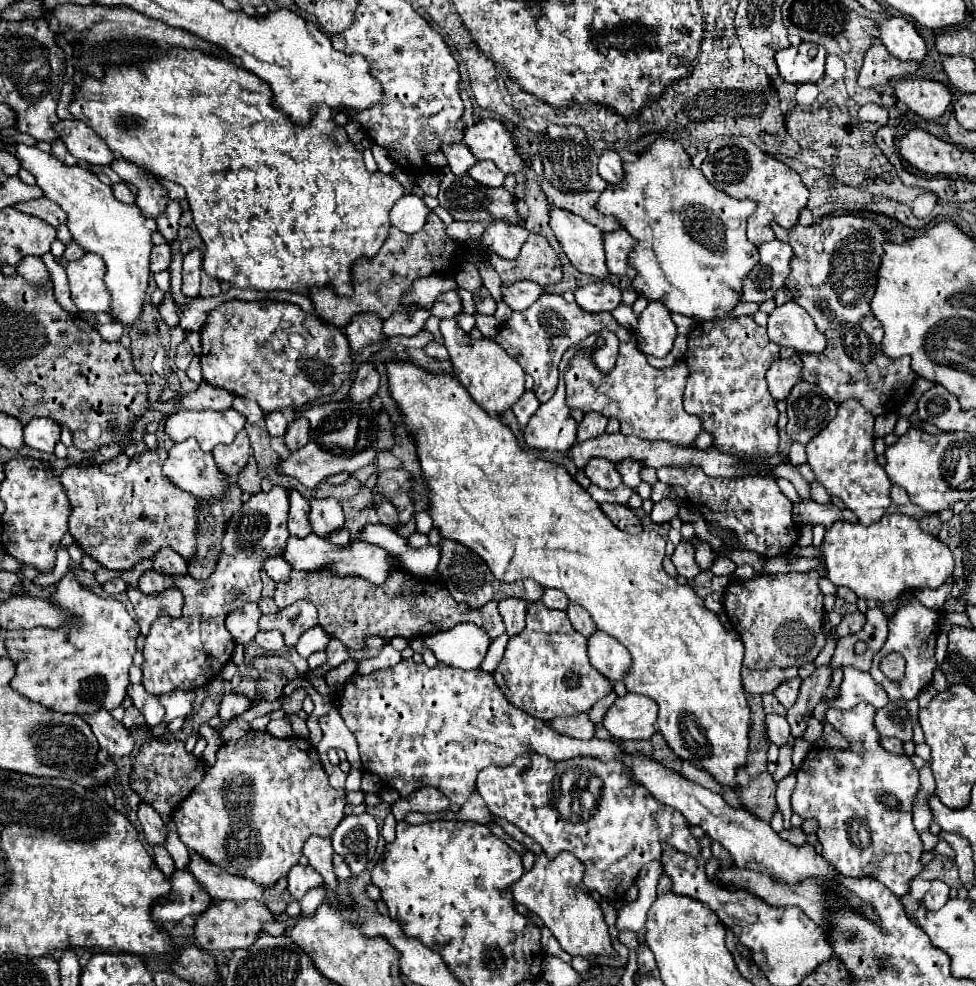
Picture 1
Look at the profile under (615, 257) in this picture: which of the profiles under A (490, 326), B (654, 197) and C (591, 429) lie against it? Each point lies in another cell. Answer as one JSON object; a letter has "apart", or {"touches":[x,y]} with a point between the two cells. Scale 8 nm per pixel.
{"A":"apart","B":{"touches":[631,252]},"C":"apart"}

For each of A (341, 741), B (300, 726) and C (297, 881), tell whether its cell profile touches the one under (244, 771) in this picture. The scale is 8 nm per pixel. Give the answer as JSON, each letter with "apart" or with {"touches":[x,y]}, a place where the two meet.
{"A":{"touches":[317,752]},"B":{"touches":[300,737]},"C":{"touches":[291,868]}}

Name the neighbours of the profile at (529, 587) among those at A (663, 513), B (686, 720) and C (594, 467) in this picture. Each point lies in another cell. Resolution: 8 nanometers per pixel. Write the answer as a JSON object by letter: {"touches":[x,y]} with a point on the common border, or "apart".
{"A":"apart","B":{"touches":[488,566]},"C":"apart"}

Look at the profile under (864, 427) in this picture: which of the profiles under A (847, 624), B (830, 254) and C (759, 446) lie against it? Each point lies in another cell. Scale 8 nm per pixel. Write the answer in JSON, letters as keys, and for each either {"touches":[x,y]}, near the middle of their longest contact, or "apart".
{"A":"apart","B":{"touches":[861,405]},"C":"apart"}

